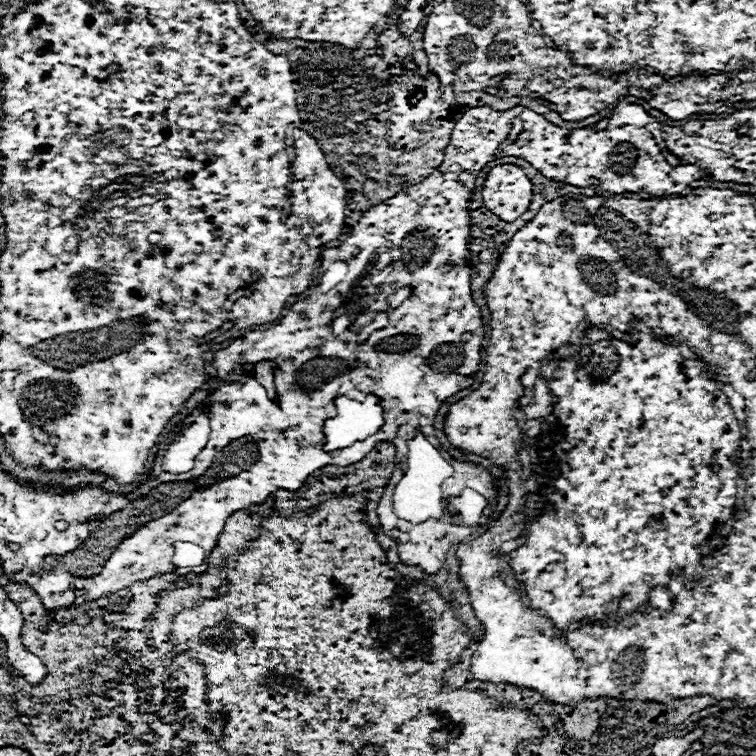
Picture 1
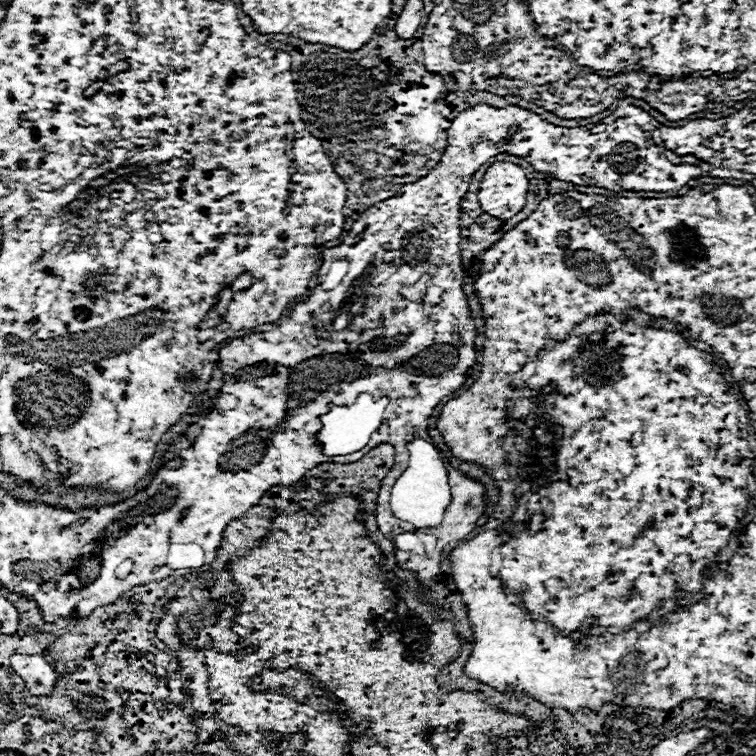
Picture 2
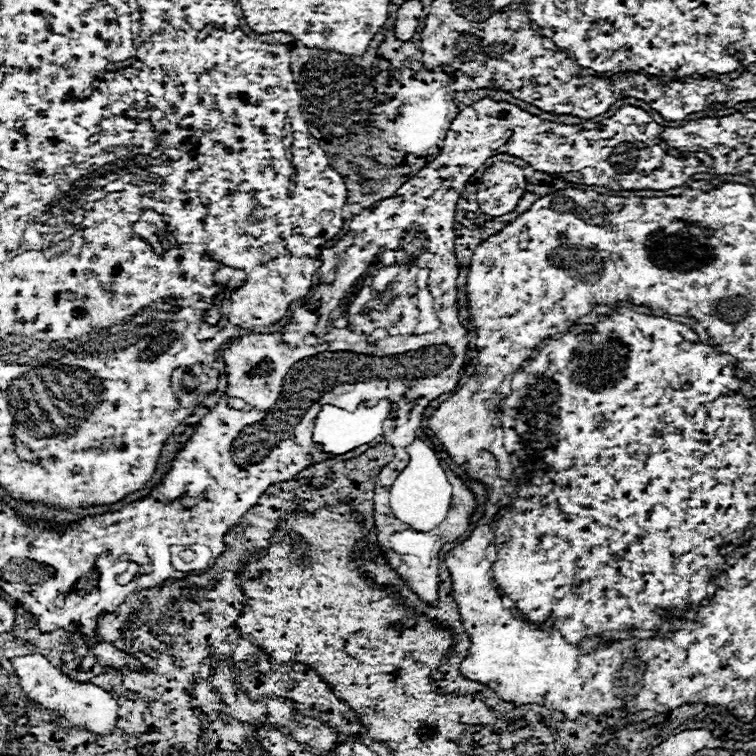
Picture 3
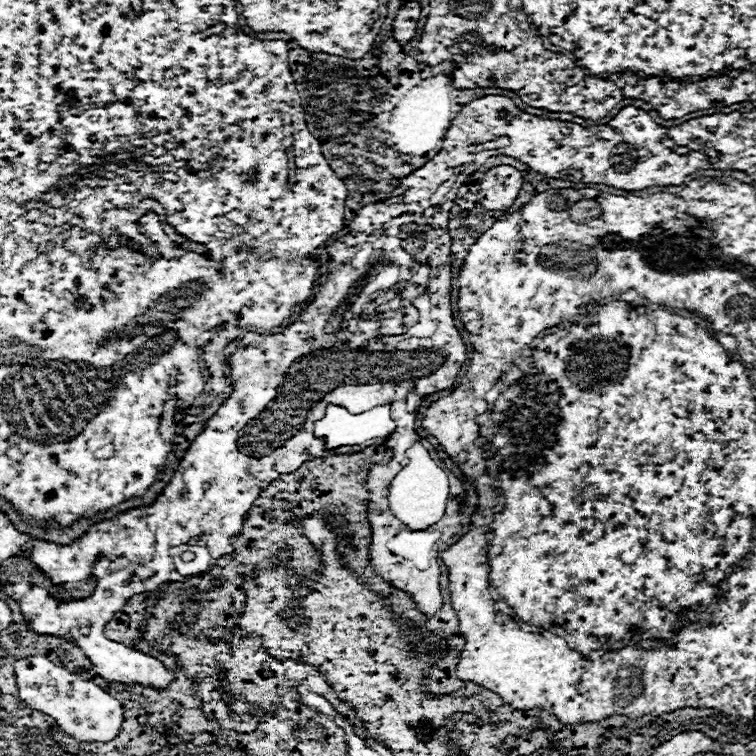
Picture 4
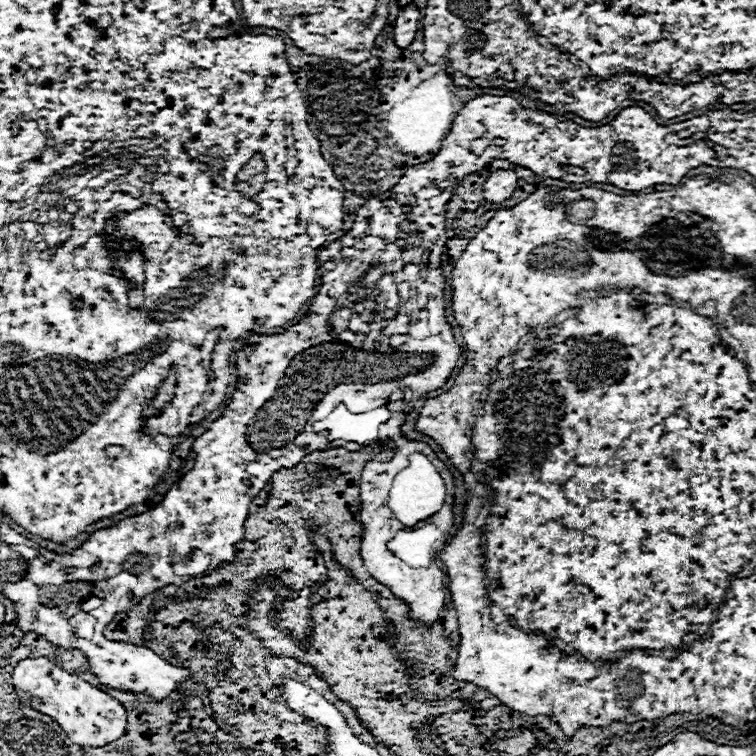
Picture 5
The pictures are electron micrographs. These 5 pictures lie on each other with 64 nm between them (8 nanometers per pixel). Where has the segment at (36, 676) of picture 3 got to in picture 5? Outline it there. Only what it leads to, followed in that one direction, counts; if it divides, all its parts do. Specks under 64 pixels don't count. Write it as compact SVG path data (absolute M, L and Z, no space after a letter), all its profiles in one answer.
M44 656L34 662L18 662L12 670L12 686L26 706L54 718L74 744L106 746L126 732L126 708L118 700L80 680L78 674L62 670Z

